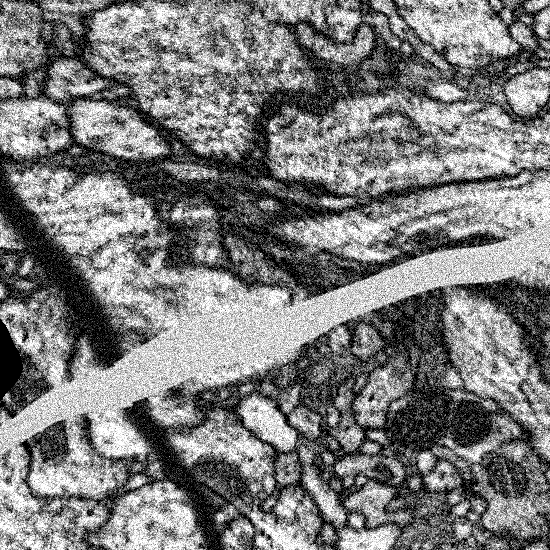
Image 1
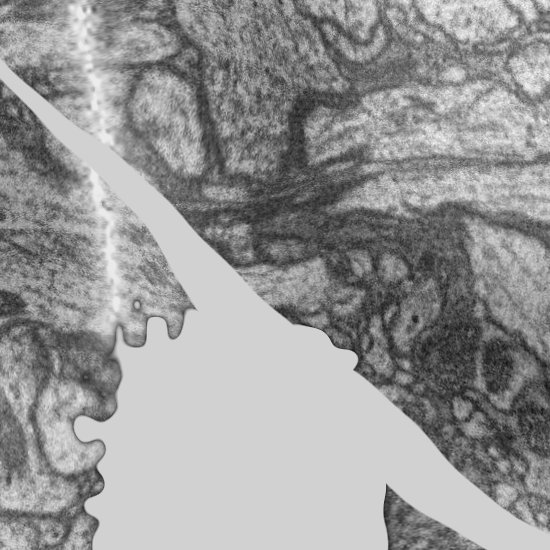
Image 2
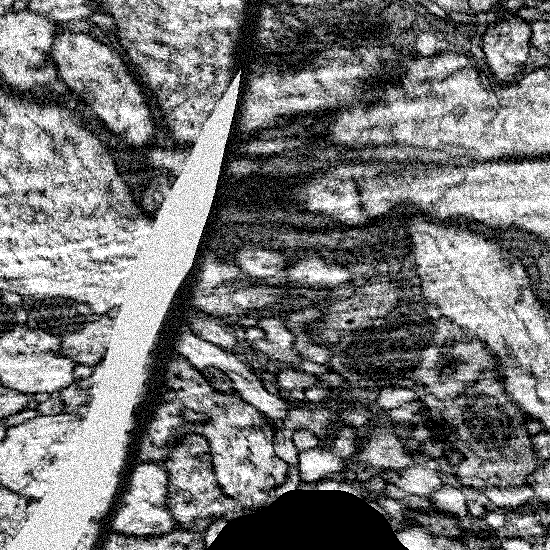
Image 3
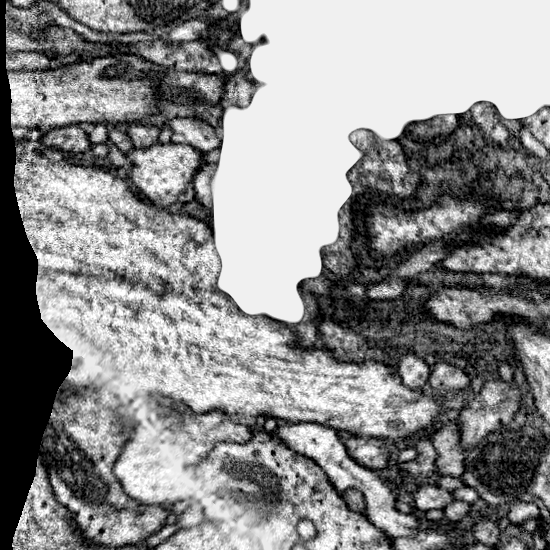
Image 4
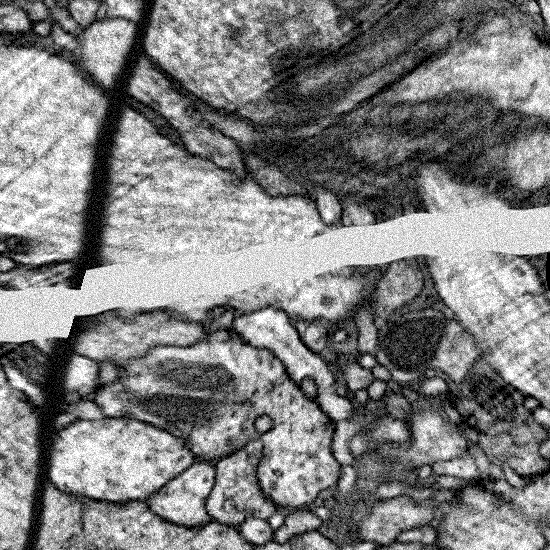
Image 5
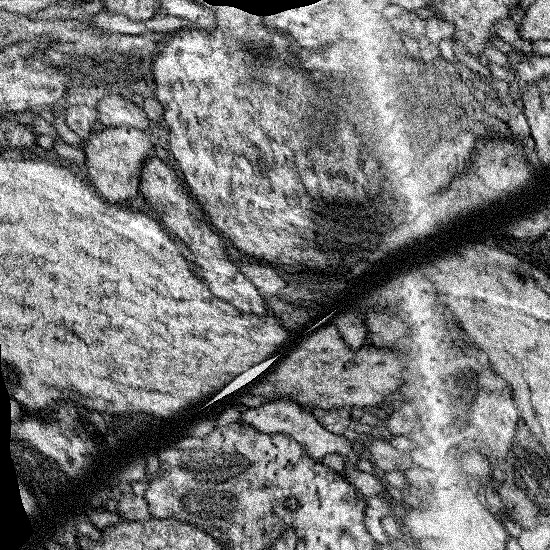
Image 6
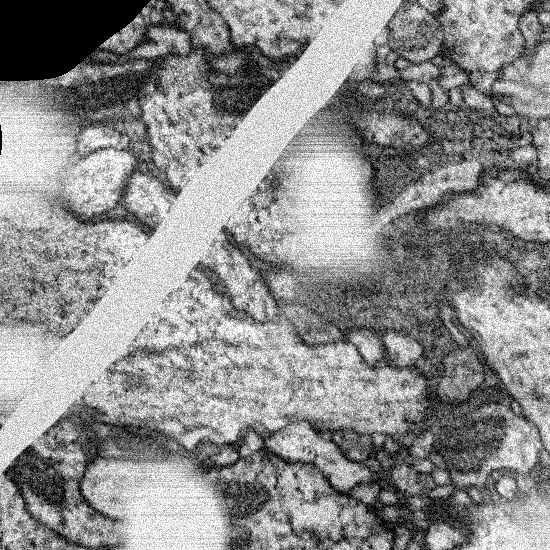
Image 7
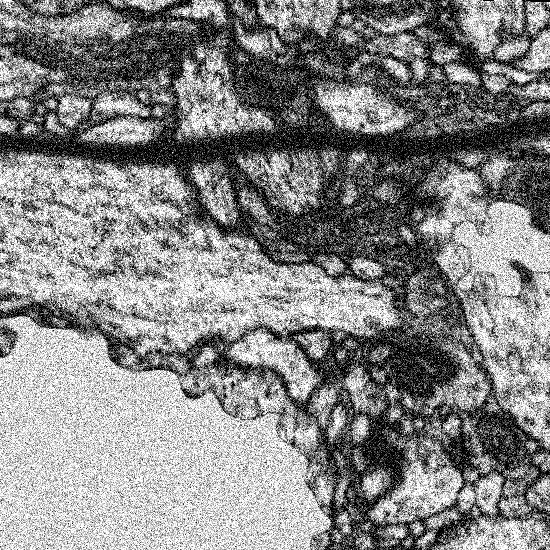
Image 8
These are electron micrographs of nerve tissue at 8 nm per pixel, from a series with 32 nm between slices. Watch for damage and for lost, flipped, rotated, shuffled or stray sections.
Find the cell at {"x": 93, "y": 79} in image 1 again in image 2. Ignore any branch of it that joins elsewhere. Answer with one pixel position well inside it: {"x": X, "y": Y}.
{"x": 146, "y": 43}

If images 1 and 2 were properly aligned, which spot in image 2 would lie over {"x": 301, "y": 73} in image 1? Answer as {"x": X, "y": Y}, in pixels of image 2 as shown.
{"x": 327, "y": 70}

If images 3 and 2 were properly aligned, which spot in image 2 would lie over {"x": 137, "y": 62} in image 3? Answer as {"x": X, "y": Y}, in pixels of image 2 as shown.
{"x": 208, "y": 95}

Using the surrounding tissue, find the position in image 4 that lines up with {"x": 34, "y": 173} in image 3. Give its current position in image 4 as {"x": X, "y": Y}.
{"x": 152, "y": 258}

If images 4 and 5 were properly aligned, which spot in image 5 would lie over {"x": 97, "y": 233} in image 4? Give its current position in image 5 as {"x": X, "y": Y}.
{"x": 58, "y": 134}

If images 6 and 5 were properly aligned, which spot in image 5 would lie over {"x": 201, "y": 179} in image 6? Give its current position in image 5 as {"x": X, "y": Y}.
{"x": 166, "y": 52}

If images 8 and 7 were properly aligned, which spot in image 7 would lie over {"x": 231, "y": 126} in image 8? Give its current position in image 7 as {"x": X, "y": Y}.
{"x": 210, "y": 139}

